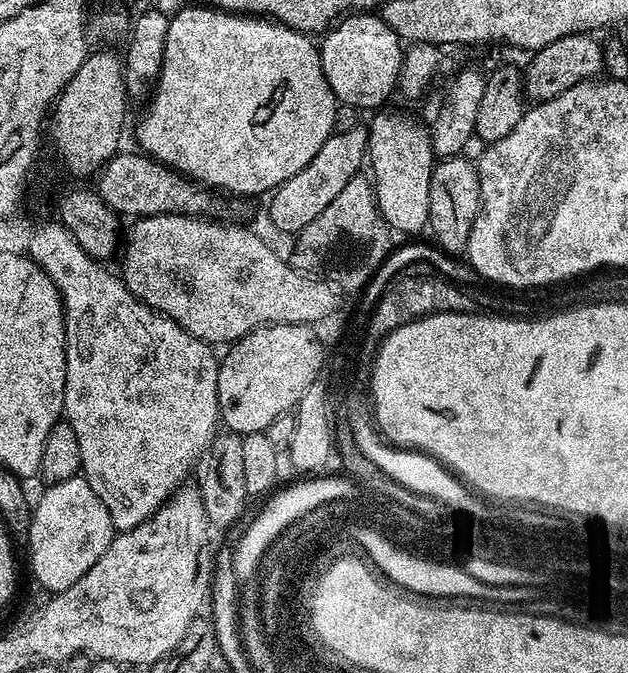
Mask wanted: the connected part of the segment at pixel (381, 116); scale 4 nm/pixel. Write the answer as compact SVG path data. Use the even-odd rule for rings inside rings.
M388 110L375 113L372 122L368 124L368 160L370 168L372 164L371 175L376 189L376 203L391 231L398 234L418 234L428 228L430 178L436 162L432 152L431 135L414 119L398 112L384 111Z

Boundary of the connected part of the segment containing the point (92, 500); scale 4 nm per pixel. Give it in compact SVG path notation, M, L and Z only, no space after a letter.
M77 474L60 483L47 485L43 490L44 494L33 507L26 542L30 544L35 583L55 594L68 589L94 566L116 531L109 510L83 476Z

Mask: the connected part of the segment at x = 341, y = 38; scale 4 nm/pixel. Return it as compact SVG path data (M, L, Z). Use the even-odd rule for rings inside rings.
M348 14L323 40L319 45L322 70L337 101L361 110L387 105L388 95L397 91L405 55L400 36L388 28L388 23L376 14Z

